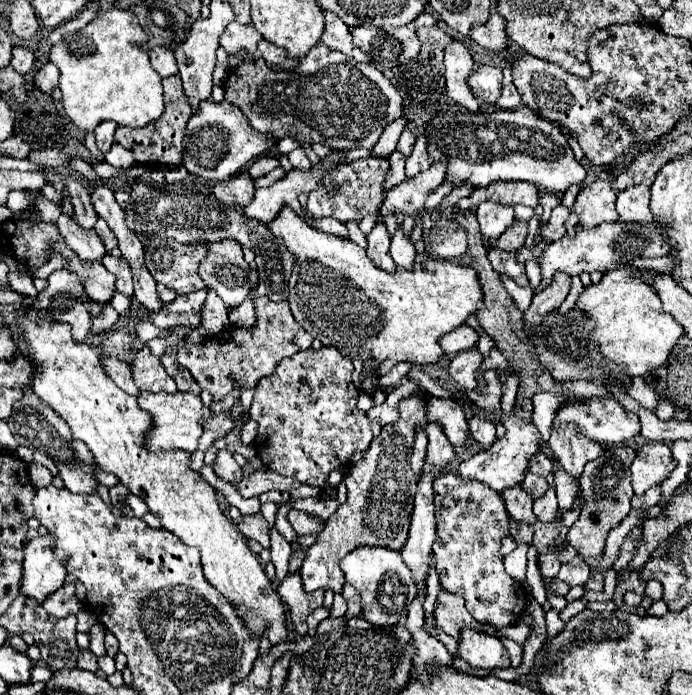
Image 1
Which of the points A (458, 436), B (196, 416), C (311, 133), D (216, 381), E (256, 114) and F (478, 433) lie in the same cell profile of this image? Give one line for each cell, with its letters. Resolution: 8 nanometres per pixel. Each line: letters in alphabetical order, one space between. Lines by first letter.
A
B
C E
D
F

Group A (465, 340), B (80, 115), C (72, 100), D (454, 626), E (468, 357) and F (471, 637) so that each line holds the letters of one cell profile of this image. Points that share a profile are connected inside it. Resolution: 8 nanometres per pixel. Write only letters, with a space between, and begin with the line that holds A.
A
B C
D
E
F

